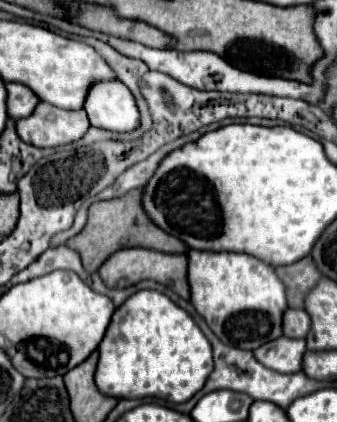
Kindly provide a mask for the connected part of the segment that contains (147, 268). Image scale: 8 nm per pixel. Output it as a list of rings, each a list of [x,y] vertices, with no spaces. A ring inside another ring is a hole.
[[[124,248],[112,254],[102,266],[100,266],[100,276],[106,286],[110,288],[126,288],[132,286],[140,280],[154,280],[160,284],[166,284],[174,288],[178,296],[184,300],[190,300],[190,286],[188,286],[188,256],[186,254],[164,254],[158,250],[148,250],[148,248]]]

